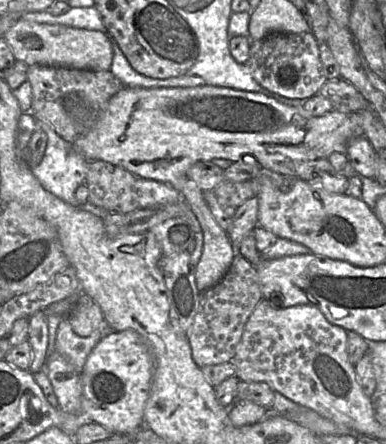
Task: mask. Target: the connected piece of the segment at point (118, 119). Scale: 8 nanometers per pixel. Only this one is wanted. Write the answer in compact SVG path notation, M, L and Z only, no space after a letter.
M218 86L176 88L131 88L124 87L109 101L106 111L95 126L79 137L73 148L88 161L104 161L133 173L136 177L161 181L178 190L195 214L203 233L203 251L195 267L195 281L201 292L216 285L227 273L237 249L216 222L209 210L203 191L188 177L188 170L197 162L226 159L231 162L253 156L262 168L286 176L310 182L319 173L328 172L348 179L354 168L347 156L348 142L364 135L361 115L332 110L321 116L311 116L302 107L282 104L274 98L258 92L249 92Z

